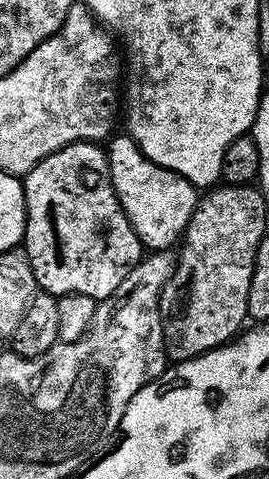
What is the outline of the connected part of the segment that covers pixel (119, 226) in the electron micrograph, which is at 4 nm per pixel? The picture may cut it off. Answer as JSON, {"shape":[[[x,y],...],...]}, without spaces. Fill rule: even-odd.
{"shape":[[[100,142],[69,143],[51,153],[23,176],[25,185],[25,238],[23,250],[29,258],[38,288],[49,295],[86,295],[102,300],[113,295],[129,270],[143,257],[139,237],[117,199],[109,176],[109,153]]]}

